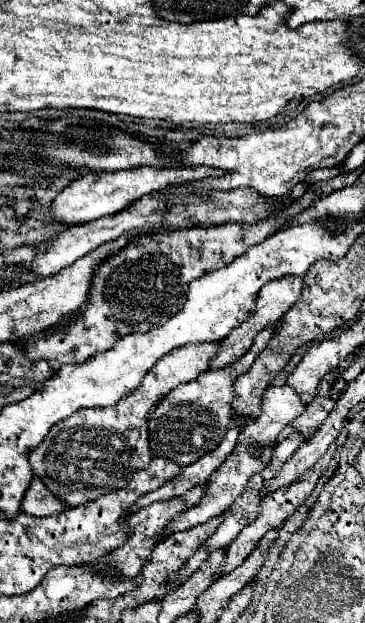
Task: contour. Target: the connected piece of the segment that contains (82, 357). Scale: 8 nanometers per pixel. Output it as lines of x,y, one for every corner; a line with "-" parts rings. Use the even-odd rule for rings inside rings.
282,209
274,217
258,223
222,223
216,227
190,227
178,231
162,231
156,235
142,235
132,239
120,253
112,255
96,269
88,307
78,321
74,321
64,333
52,333
42,339
28,339
24,351
28,359
44,359
58,369
66,363
84,363
88,357
112,349
112,345
136,331
150,331
158,323
168,321
184,305
188,285
232,263
244,255
250,247
260,245
276,231
288,227
298,211

